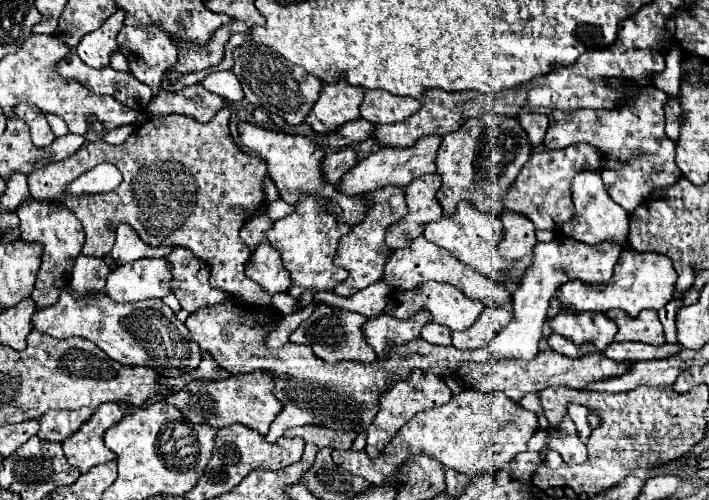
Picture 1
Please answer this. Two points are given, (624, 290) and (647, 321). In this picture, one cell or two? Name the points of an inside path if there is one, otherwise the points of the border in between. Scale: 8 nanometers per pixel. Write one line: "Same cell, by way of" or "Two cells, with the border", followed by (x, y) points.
Two cells, with the border (605, 313), (613, 309), (619, 309), (619, 311), (624, 311), (628, 316), (637, 318), (639, 313), (644, 310), (652, 309), (658, 311)

